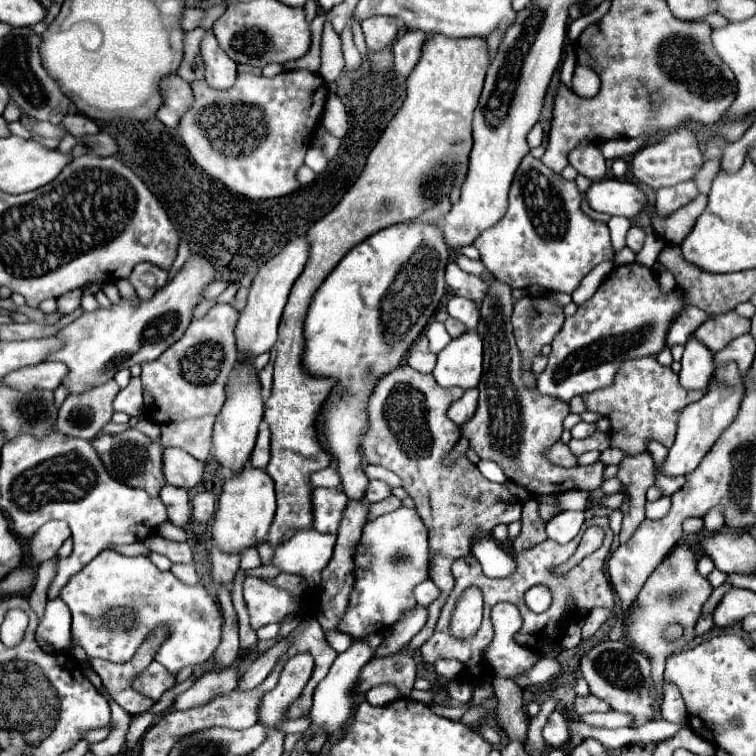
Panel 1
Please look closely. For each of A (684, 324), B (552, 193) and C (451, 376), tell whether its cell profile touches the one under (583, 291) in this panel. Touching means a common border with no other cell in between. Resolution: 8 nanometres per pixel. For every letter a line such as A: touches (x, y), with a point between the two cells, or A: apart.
A: apart
B: touches (589, 272)
C: apart

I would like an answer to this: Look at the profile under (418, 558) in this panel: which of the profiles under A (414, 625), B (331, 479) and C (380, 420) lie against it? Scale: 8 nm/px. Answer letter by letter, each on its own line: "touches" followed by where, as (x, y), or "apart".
A: touches (403, 615)
B: apart
C: touches (429, 540)

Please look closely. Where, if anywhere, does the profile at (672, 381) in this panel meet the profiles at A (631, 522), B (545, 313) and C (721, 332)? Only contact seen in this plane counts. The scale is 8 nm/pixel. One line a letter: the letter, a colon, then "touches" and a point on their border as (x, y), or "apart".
A: touches (636, 454)
B: apart
C: apart

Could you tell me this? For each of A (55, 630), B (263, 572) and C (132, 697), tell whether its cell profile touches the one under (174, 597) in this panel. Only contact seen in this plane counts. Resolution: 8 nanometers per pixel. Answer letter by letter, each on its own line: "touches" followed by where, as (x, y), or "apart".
A: touches (71, 616)
B: apart
C: touches (138, 648)

